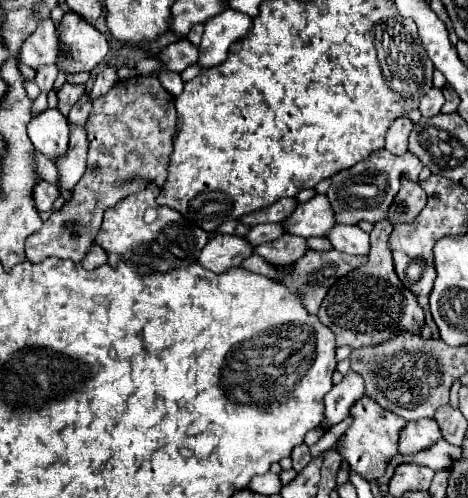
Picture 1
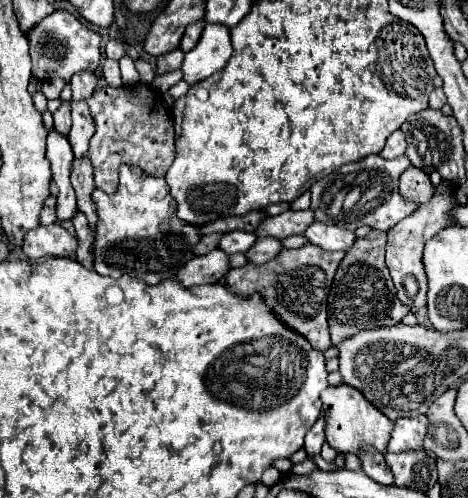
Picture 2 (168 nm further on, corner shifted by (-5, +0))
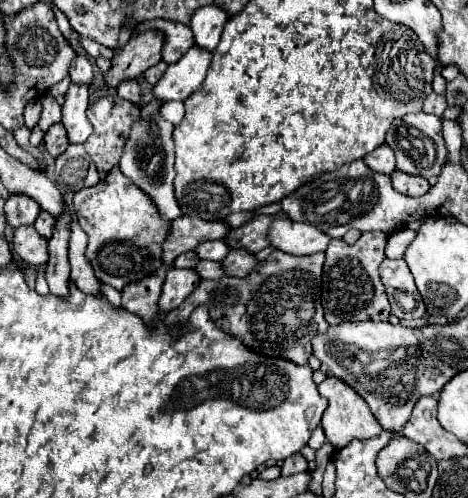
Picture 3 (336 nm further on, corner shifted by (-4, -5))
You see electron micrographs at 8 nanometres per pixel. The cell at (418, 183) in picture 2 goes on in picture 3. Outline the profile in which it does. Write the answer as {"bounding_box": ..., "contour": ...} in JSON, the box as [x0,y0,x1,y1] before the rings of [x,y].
{"bounding_box":[392,171,430,197],"contour":[[[402,171],[392,173],[392,185],[394,185],[396,191],[410,195],[410,197],[420,197],[430,189],[430,183],[424,177],[408,175],[408,173],[402,173]]]}

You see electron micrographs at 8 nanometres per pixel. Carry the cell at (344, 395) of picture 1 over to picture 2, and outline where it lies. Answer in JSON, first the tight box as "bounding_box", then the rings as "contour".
{"bounding_box":[303,418,335,470],"contour":[[[319,418],[319,420],[313,424],[313,428],[307,432],[303,448],[305,448],[307,456],[313,460],[313,464],[315,464],[319,470],[333,470],[335,466],[329,464],[329,462],[325,462],[325,460],[321,458],[321,444],[323,444],[323,440],[325,440],[325,432],[323,432],[323,430],[325,430],[325,420]]]}

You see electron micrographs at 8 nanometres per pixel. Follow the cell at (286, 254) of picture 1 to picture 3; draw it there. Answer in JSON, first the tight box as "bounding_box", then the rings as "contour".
{"bounding_box":[222,249,258,277],"contour":[[[234,249],[232,255],[228,255],[224,261],[222,261],[224,269],[228,275],[234,275],[234,277],[246,277],[248,273],[252,273],[254,265],[258,265],[258,259],[254,253],[250,253],[248,249]]]}

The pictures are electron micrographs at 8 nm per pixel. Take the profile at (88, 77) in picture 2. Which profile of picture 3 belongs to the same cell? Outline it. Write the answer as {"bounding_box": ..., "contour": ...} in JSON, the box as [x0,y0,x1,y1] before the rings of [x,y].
{"bounding_box":[70,55,94,85],"contour":[[[78,55],[76,61],[72,63],[72,69],[70,69],[70,79],[74,85],[90,85],[92,79],[94,79],[94,73],[92,73],[92,63]]]}

